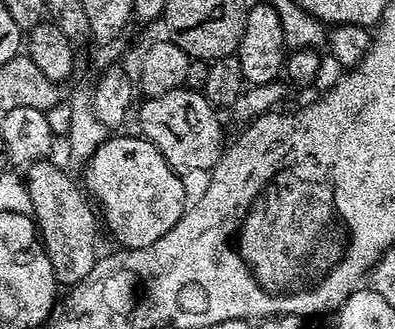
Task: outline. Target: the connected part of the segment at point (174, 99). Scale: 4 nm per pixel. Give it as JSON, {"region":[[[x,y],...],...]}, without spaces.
{"region":[[[183,88],[145,99],[140,108],[139,131],[151,141],[180,175],[187,172],[210,172],[224,155],[226,139],[219,114],[201,92]]]}

